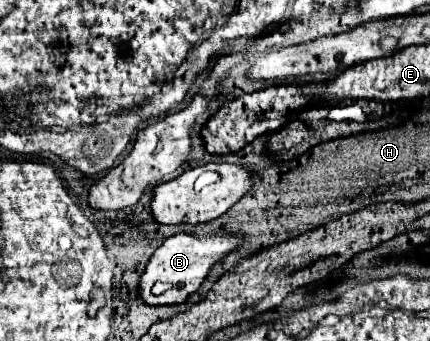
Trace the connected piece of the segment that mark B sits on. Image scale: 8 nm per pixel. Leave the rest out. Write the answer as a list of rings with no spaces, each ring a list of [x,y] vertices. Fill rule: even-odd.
[[[179,233],[179,235],[173,235],[169,239],[165,239],[165,243],[161,247],[155,249],[155,253],[151,255],[141,279],[139,279],[139,299],[145,303],[145,305],[151,305],[151,307],[159,307],[159,305],[179,305],[183,303],[191,293],[195,293],[201,283],[205,281],[207,273],[219,265],[223,261],[223,257],[235,249],[237,245],[243,243],[243,237],[237,237],[237,235],[217,235],[217,237],[193,237],[193,235],[185,235],[185,233]],[[155,283],[171,283],[173,287],[169,291],[165,291],[163,295],[153,295],[153,285]]]

